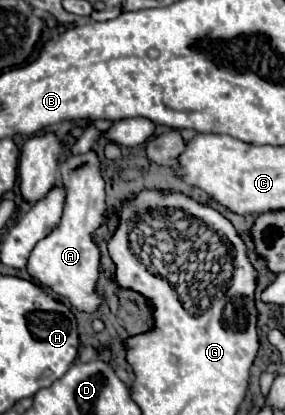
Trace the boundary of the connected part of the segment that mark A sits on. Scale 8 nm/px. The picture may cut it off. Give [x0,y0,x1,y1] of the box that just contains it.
[28,152,104,312]

